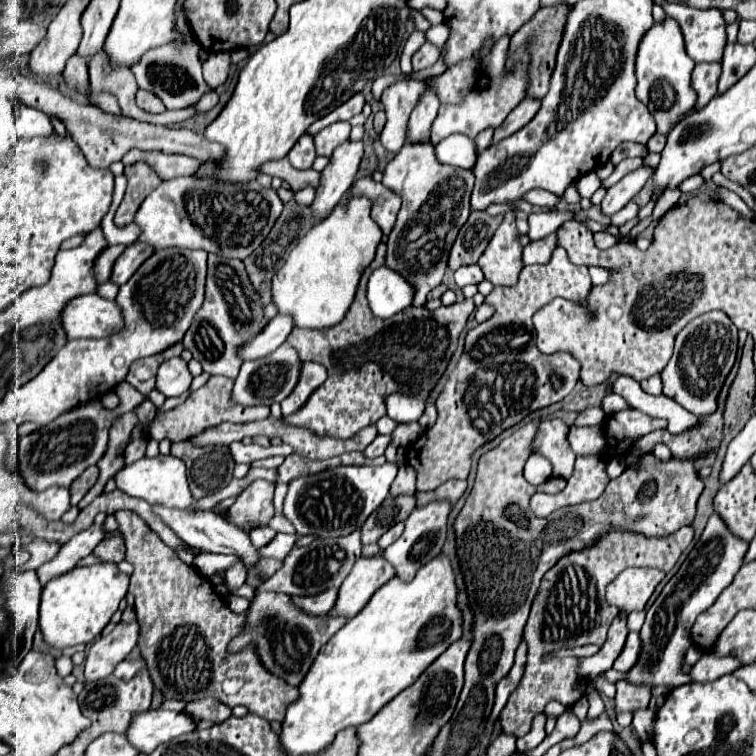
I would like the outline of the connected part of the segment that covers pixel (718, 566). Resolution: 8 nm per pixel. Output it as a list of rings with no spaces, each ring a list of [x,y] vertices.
[[[712,513],[700,541],[694,545],[678,573],[666,583],[654,605],[646,613],[646,623],[640,631],[642,653],[638,663],[628,671],[628,681],[636,685],[666,685],[670,689],[686,685],[692,679],[682,673],[684,653],[692,647],[690,627],[696,617],[706,611],[720,595],[720,591],[734,581],[734,575],[744,563],[748,543],[730,535],[726,523],[718,513]]]

